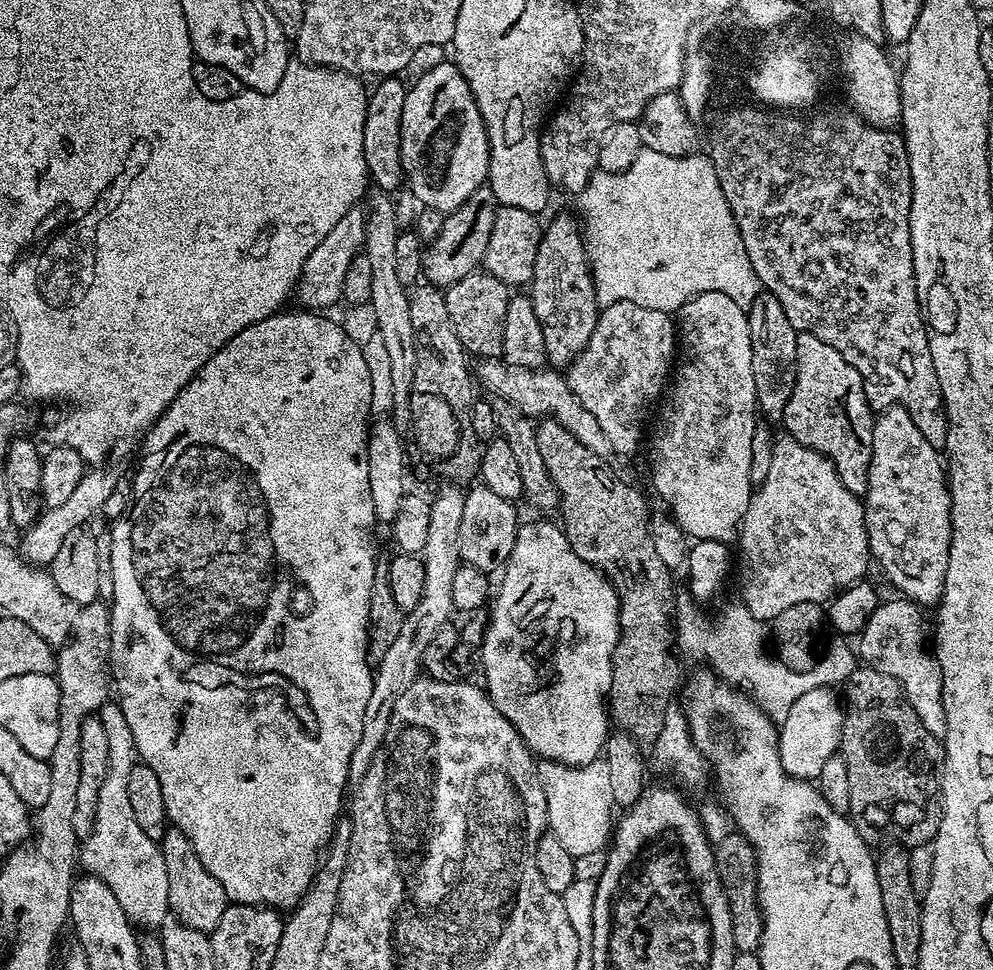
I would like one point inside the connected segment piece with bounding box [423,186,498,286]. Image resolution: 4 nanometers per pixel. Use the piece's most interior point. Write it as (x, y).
(459, 249)

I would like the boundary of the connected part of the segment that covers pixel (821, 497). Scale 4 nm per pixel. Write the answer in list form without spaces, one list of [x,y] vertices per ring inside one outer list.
[[[791,438],[777,439],[773,446],[773,457],[771,459],[770,470],[762,484],[755,489],[750,498],[750,506],[740,523],[740,534],[738,545],[740,544],[740,556],[738,552],[738,572],[740,568],[740,596],[745,608],[754,614],[754,618],[765,622],[772,622],[775,617],[782,613],[782,610],[789,609],[790,606],[800,602],[812,602],[823,605],[831,601],[837,592],[842,592],[852,584],[859,584],[865,579],[870,565],[870,553],[868,551],[868,525],[864,523],[864,506],[861,497],[855,492],[846,490],[842,484],[842,478],[838,478],[836,468],[822,454],[802,446],[802,442]]]

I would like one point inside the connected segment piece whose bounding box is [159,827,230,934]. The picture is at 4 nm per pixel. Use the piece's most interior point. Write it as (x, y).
(196, 898)

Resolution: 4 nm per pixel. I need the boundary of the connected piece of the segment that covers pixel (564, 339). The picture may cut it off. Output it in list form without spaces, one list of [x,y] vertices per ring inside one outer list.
[[[560,212],[549,224],[543,225],[530,285],[534,314],[538,314],[542,338],[546,342],[548,364],[556,370],[567,369],[586,342],[590,342],[590,334],[594,334],[594,326],[602,311],[602,305],[596,301],[592,266],[584,249],[582,224],[573,213],[572,216]]]

